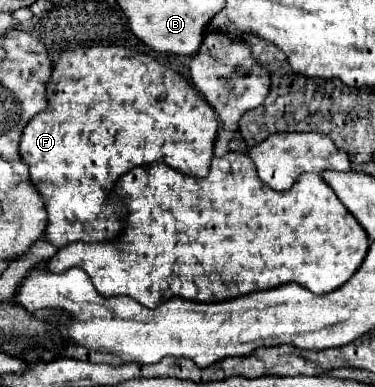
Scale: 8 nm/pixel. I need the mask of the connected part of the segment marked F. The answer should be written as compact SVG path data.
M97 44L91 48L77 48L77 50L67 50L61 54L61 58L55 62L53 66L53 76L47 84L47 100L49 106L39 112L23 130L21 136L21 146L19 152L23 156L23 160L29 164L29 174L31 174L31 182L35 184L35 188L41 192L41 198L45 202L45 210L49 214L47 218L47 226L43 230L43 238L47 242L51 242L57 248L63 248L65 244L71 242L107 242L107 240L117 240L117 236L121 236L123 232L123 224L127 218L127 206L123 202L113 202L113 188L117 184L117 178L121 178L121 174L143 166L147 162L165 162L167 166L171 166L173 170L179 170L181 174L191 174L191 176L205 176L209 172L209 164L213 158L213 148L215 148L215 136L219 130L217 124L217 116L215 110L207 104L207 100L203 100L203 96L175 70L161 66L155 58L147 56L147 54L133 52L125 46L103 45Z

